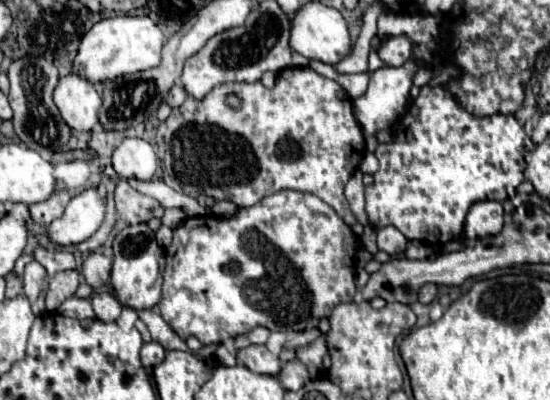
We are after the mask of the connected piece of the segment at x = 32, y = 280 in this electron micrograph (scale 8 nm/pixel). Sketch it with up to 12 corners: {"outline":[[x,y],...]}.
{"outline":[[39,262],[25,266],[23,284],[33,312],[43,314],[47,272]]}

